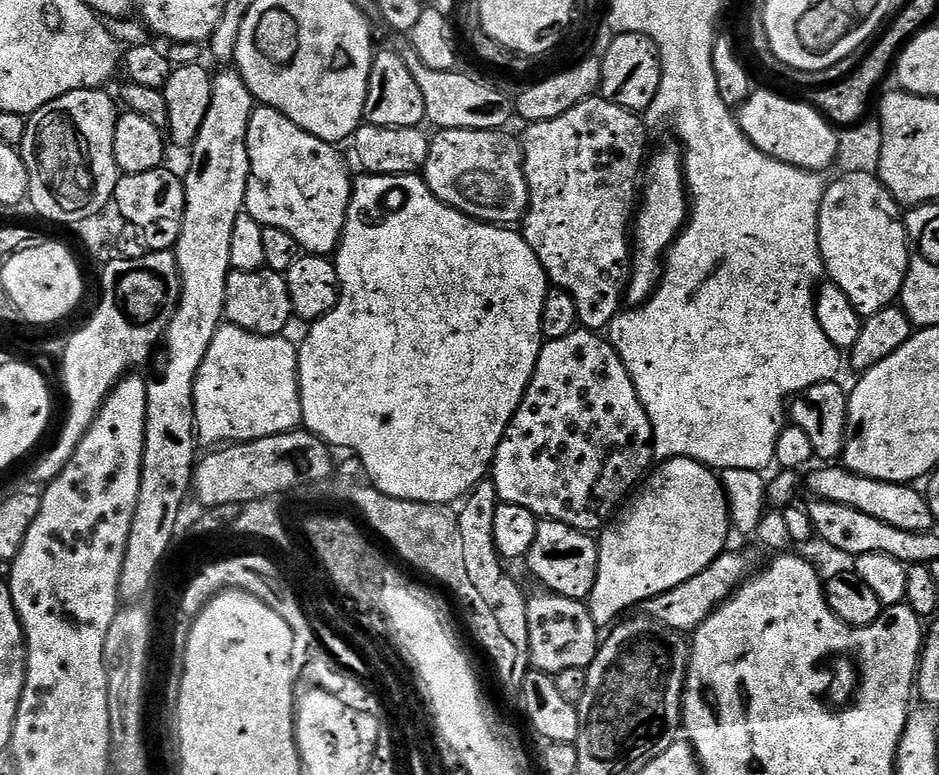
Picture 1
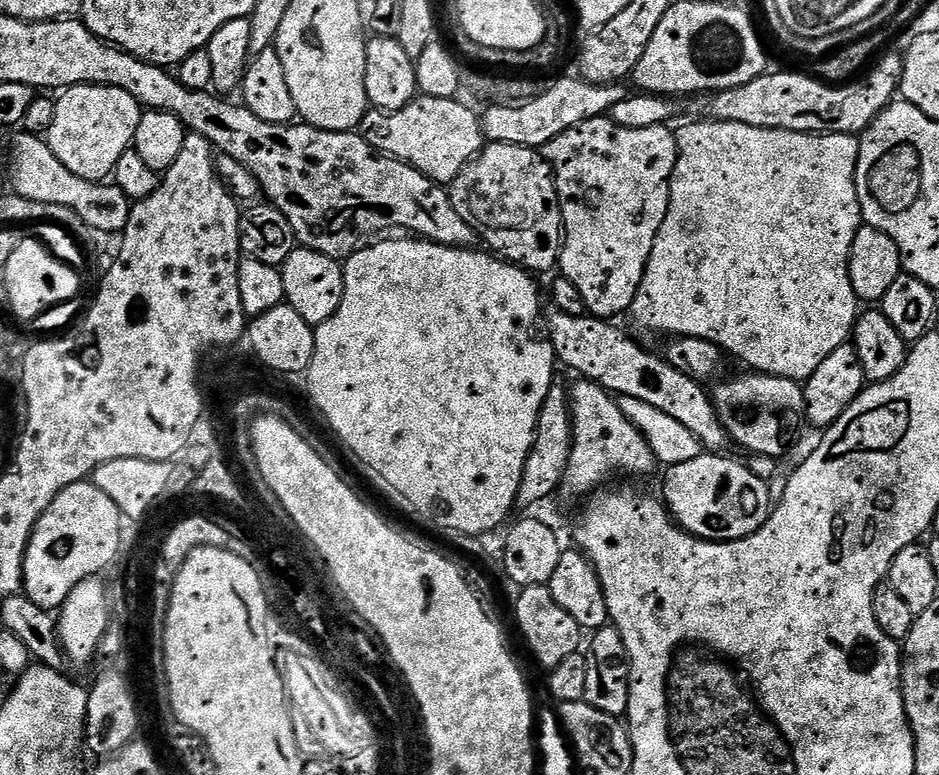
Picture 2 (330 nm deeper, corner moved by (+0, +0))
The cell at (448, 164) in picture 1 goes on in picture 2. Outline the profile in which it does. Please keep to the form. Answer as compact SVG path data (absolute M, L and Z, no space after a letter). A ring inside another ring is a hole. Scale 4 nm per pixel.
M489 143L481 148L479 154L473 158L467 166L458 173L451 182L450 195L452 205L458 215L461 216L462 222L466 222L466 226L470 226L475 230L477 237L481 241L485 240L487 247L491 249L495 255L505 259L510 264L519 264L521 268L533 273L548 272L557 267L560 262L560 246L564 243L564 223L560 217L560 203L558 202L558 194L556 193L556 182L552 179L552 167L544 161L543 155L537 149L523 148L522 146L514 146L513 144L497 144Z

